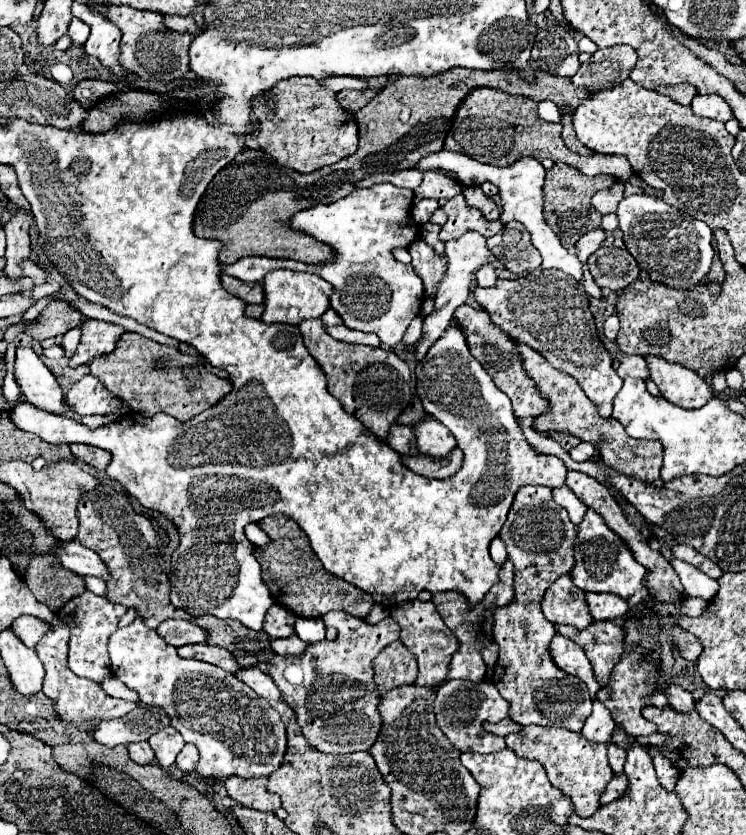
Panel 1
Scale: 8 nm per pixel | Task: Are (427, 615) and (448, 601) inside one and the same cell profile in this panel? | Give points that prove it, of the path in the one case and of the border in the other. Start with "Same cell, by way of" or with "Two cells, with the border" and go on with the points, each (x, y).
Two cells, with the border (432, 601), (437, 607), (437, 612), (441, 615), (443, 622), (451, 629), (459, 643), (457, 651), (451, 658), (448, 674), (444, 682)

